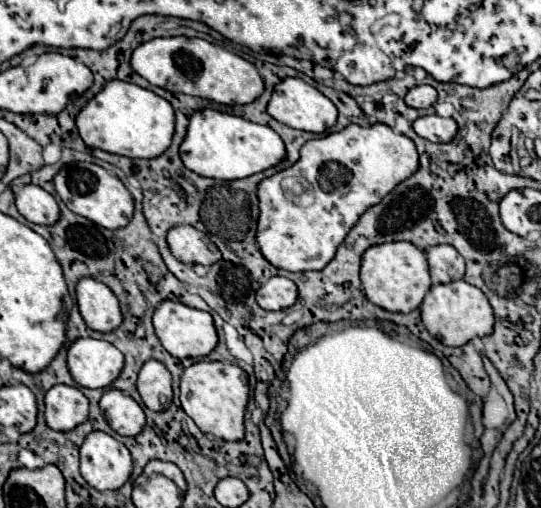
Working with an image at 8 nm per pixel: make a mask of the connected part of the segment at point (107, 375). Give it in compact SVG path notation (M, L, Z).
M78 338L68 348L68 368L82 388L106 388L124 368L124 354L110 342Z

